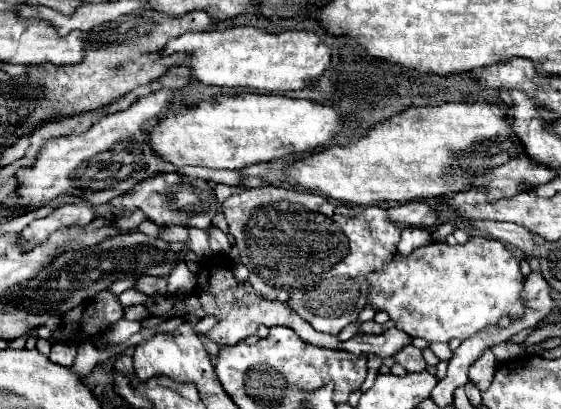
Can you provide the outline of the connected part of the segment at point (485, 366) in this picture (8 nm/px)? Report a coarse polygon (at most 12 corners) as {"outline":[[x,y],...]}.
{"outline":[[492,350],[470,366],[468,382],[486,390],[494,378],[498,360]]}

